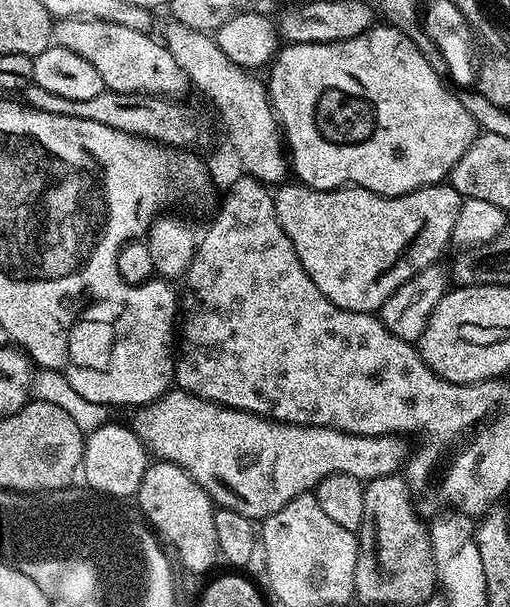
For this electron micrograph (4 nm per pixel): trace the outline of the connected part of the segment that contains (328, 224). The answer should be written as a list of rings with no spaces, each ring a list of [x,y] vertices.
[[[286,182],[273,193],[274,213],[320,294],[349,312],[377,313],[382,303],[404,282],[429,264],[439,263],[442,251],[451,247],[452,230],[464,197],[448,182],[430,184],[403,196],[381,196],[366,188],[310,188],[301,182]]]

